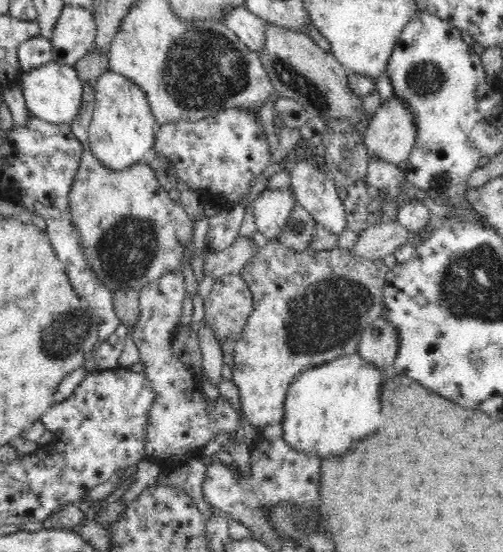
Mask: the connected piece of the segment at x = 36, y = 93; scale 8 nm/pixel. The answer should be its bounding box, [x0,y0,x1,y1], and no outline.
[17,61,83,126]

